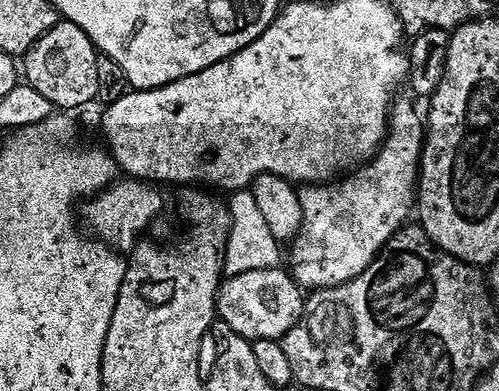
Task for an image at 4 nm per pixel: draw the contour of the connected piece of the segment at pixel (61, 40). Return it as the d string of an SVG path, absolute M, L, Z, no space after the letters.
M67 22L53 26L22 58L22 76L39 90L56 110L84 108L98 97L98 58L96 43L82 29Z

